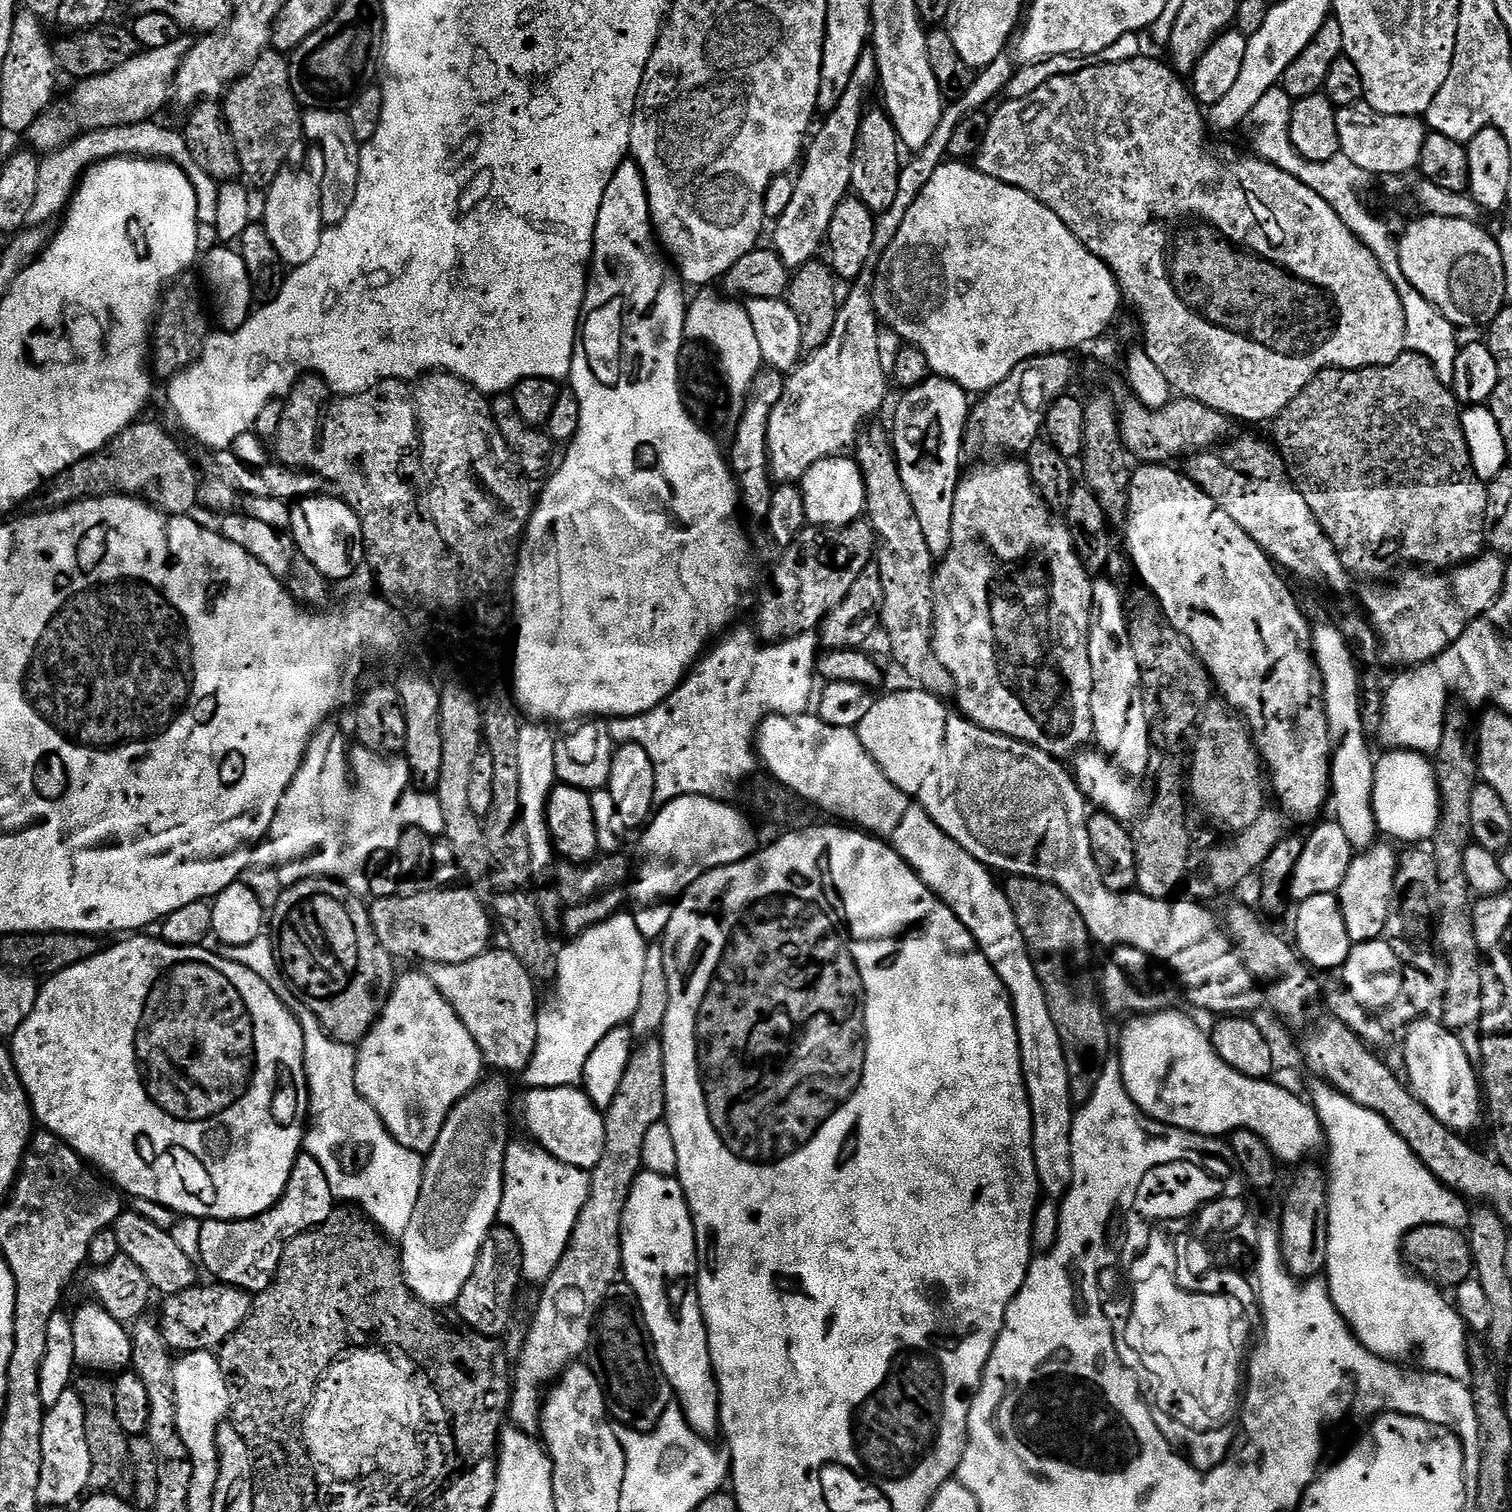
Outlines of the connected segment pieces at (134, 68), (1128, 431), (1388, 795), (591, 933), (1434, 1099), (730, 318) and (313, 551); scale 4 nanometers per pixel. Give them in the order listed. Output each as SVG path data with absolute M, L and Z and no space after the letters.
M181 38L170 46L149 48L130 58L122 66L101 76L81 80L76 93L65 108L53 106L39 116L26 133L31 147L37 153L57 152L62 146L85 132L98 132L102 128L117 128L123 124L137 124L153 119L173 95L173 80L183 58L189 51L189 41Z
M1128 398L1125 404L1119 405L1118 415L1120 437L1127 455L1132 458L1137 456L1141 465L1164 464L1172 462L1175 456L1203 452L1229 435L1229 417L1197 400L1173 398L1161 408L1147 408L1141 400Z
M1388 750L1385 756L1375 761L1376 777L1372 791L1372 809L1377 829L1384 832L1393 841L1412 840L1408 842L1424 842L1435 836L1436 827L1440 824L1440 791L1436 785L1436 770L1433 761L1427 755L1407 750Z
M631 911L615 912L569 940L554 960L556 997L539 1009L536 1018L536 1049L522 1073L529 1089L579 1085L590 1050L612 1028L627 1025L638 1010L649 941L638 930Z
M1420 1018L1417 1024L1410 1025L1404 1036L1406 1083L1438 1122L1453 1132L1468 1134L1480 1116L1482 1120L1482 1085L1477 1065L1462 1050L1462 1042L1439 1019L1426 1019L1430 1018Z
M704 290L701 296L691 297L684 314L684 335L689 341L707 344L712 349L720 366L720 374L724 378L726 392L729 397L732 396L736 402L743 401L747 396L754 378L765 367L762 358L762 350L758 346L758 338L754 338L754 322L750 322L750 314L743 303L737 302L732 298L723 298L719 300L714 293Z
M321 494L295 501L291 505L290 533L299 555L308 558L332 582L346 579L364 560L364 535L360 519L351 504L334 497L332 494Z

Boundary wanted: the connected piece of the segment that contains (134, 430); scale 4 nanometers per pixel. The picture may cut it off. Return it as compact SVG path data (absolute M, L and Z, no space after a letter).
M144 423L131 424L102 450L91 452L49 480L42 492L43 507L48 510L64 508L76 500L89 500L92 496L123 494L135 496L170 516L189 515L200 499L201 473L198 468L196 473L191 458L176 445L175 438L166 429Z

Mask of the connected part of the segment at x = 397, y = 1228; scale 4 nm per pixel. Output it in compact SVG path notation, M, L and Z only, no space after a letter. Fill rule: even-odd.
M300 1006L295 1009L295 1013L300 1019L304 1035L304 1073L308 1079L310 1119L306 1124L306 1150L318 1161L322 1170L326 1170L330 1190L337 1201L358 1206L359 1211L385 1236L403 1237L406 1226L414 1214L414 1206L418 1206L425 1157L421 1153L411 1152L409 1148L398 1143L386 1130L382 1118L378 1118L374 1106L370 1106L370 1102L362 1098L356 1085L356 1048L351 1044L330 1039L310 1009Z

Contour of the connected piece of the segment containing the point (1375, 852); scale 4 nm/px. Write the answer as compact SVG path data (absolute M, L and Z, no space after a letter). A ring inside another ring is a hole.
M1377 842L1371 848L1365 848L1359 854L1353 855L1352 861L1350 862L1350 870L1346 870L1346 878L1340 887L1338 895L1340 898L1342 918L1346 918L1346 934L1350 934L1353 944L1378 940L1384 935L1386 918L1392 905L1394 878L1396 877L1396 861L1398 859L1397 849L1392 849L1391 846L1393 847L1393 845L1391 843L1388 844Z

